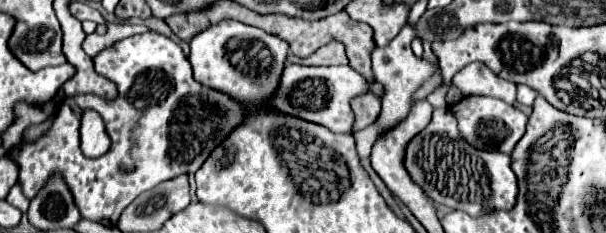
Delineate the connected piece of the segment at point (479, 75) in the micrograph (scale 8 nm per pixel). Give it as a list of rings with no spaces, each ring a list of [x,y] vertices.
[[[471,63],[453,77],[453,85],[463,95],[493,95],[505,103],[515,103],[515,85],[491,73],[483,63]]]

